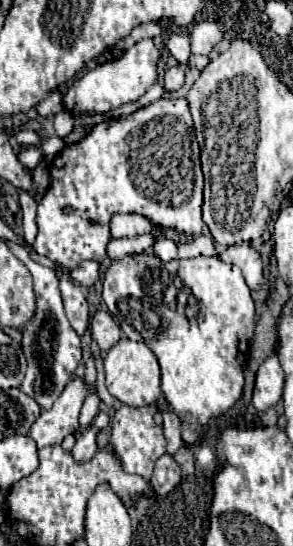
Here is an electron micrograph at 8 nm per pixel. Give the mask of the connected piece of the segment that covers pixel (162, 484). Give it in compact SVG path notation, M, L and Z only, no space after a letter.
M170 454L158 458L150 482L156 494L168 494L180 482L180 468Z

